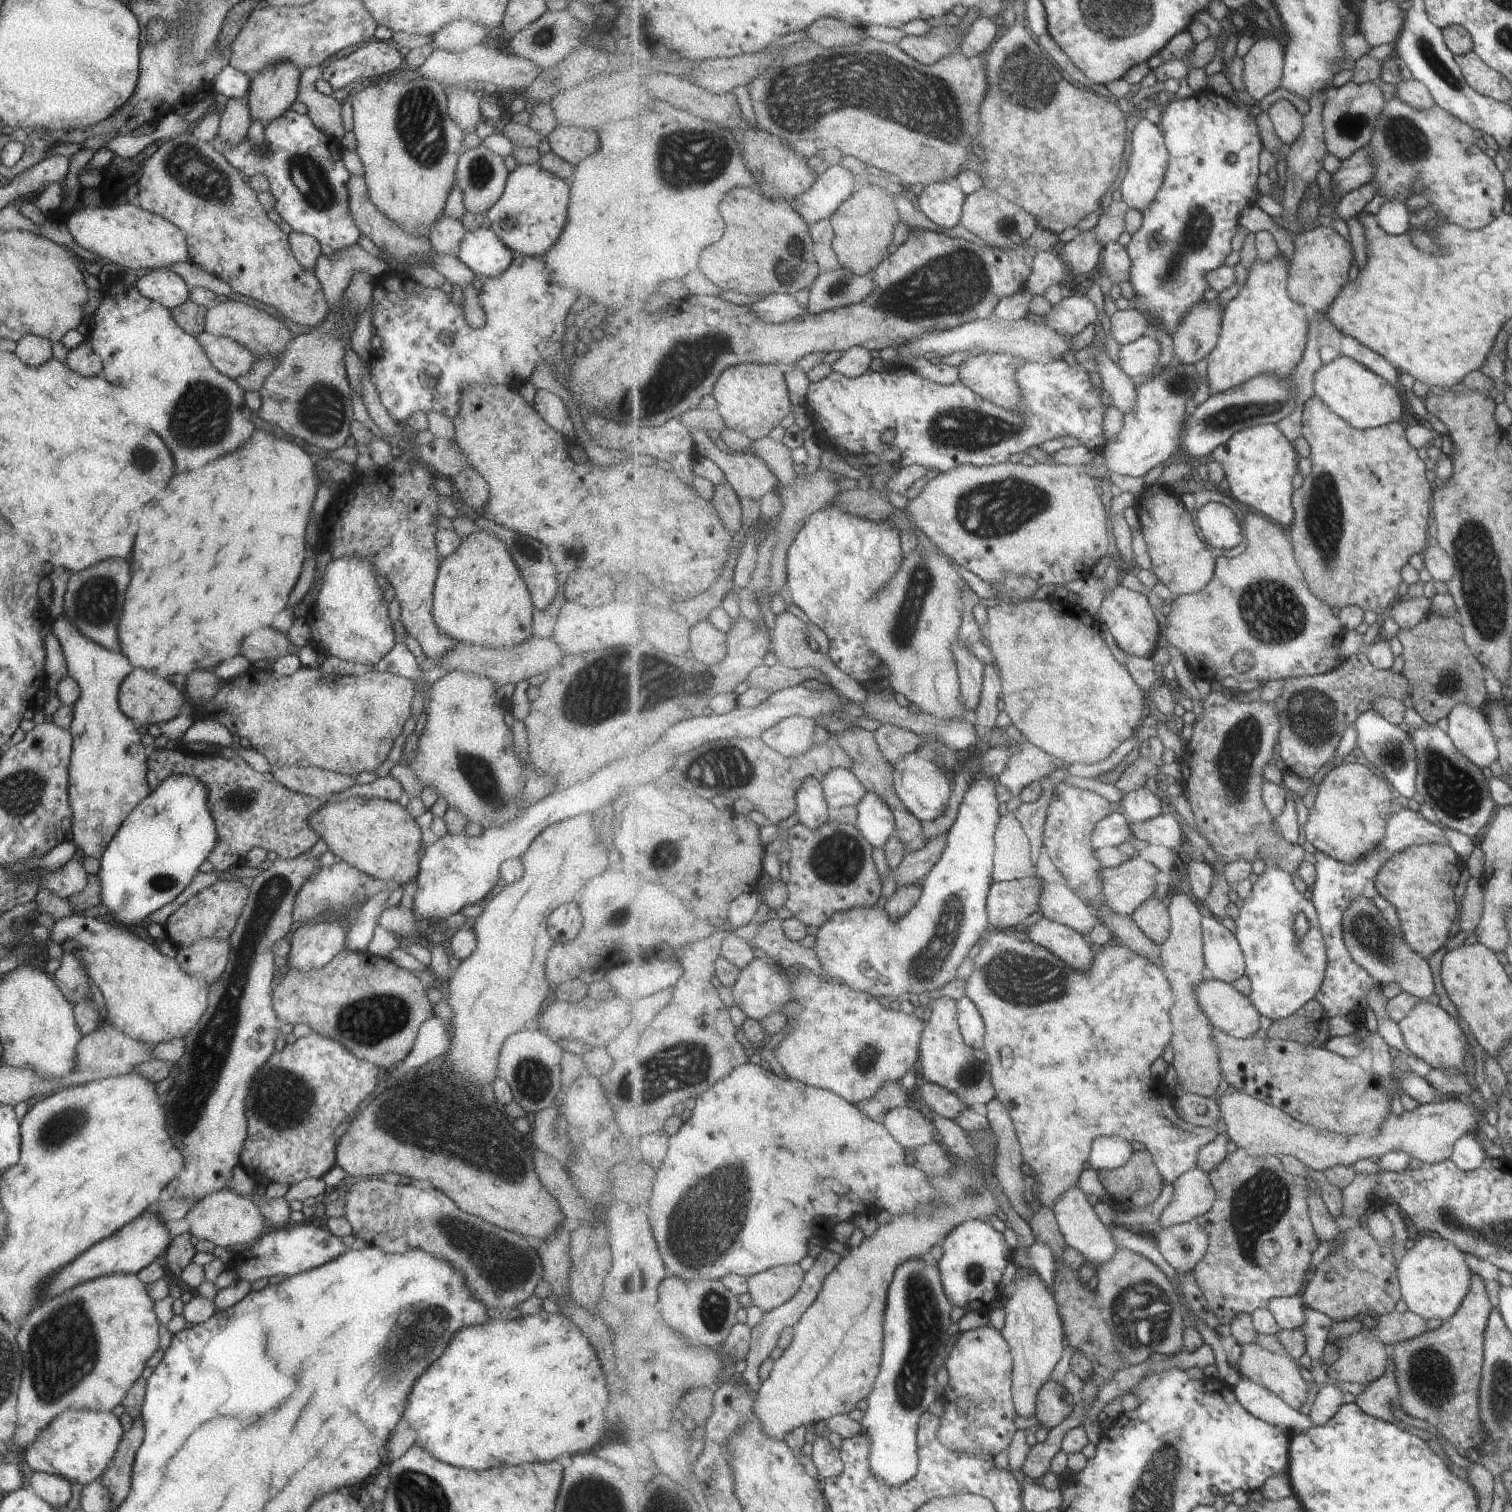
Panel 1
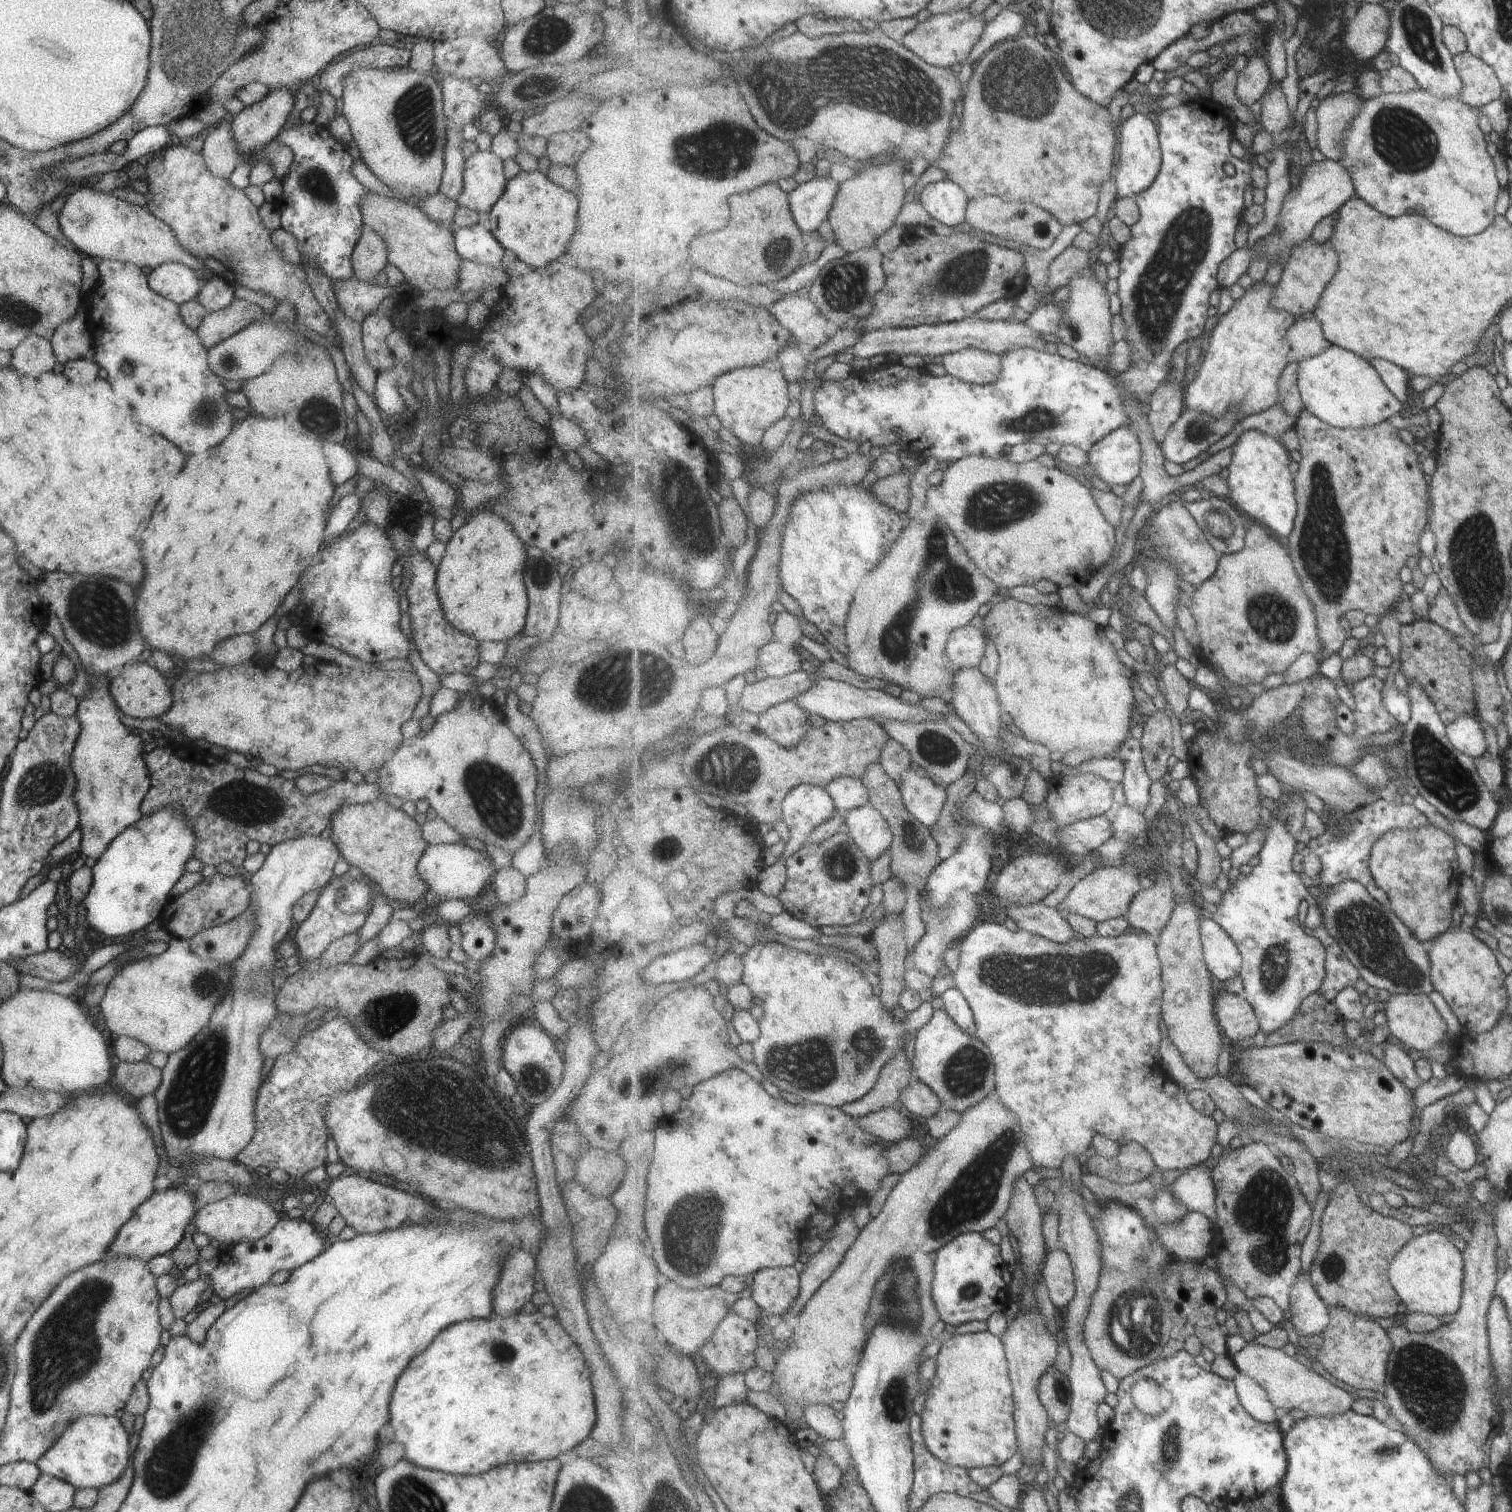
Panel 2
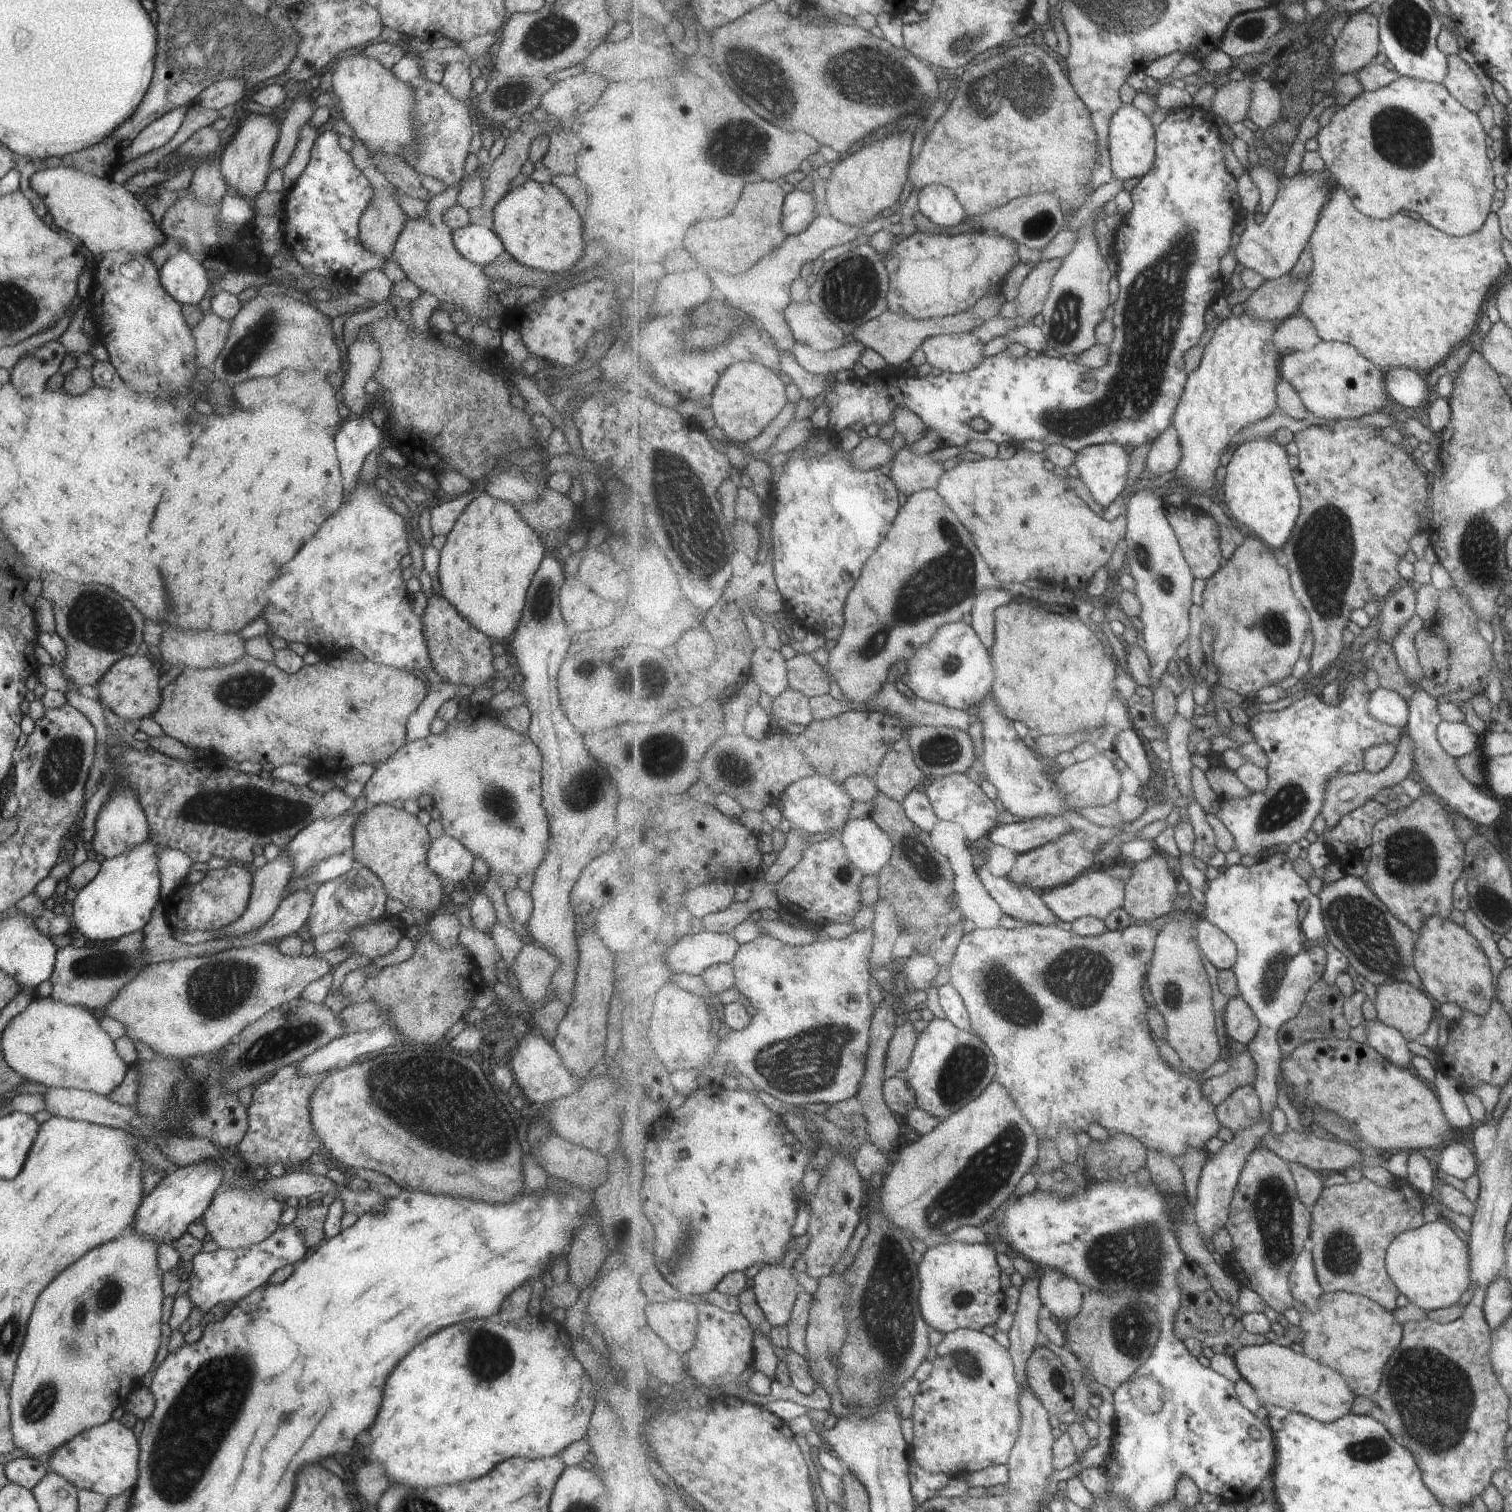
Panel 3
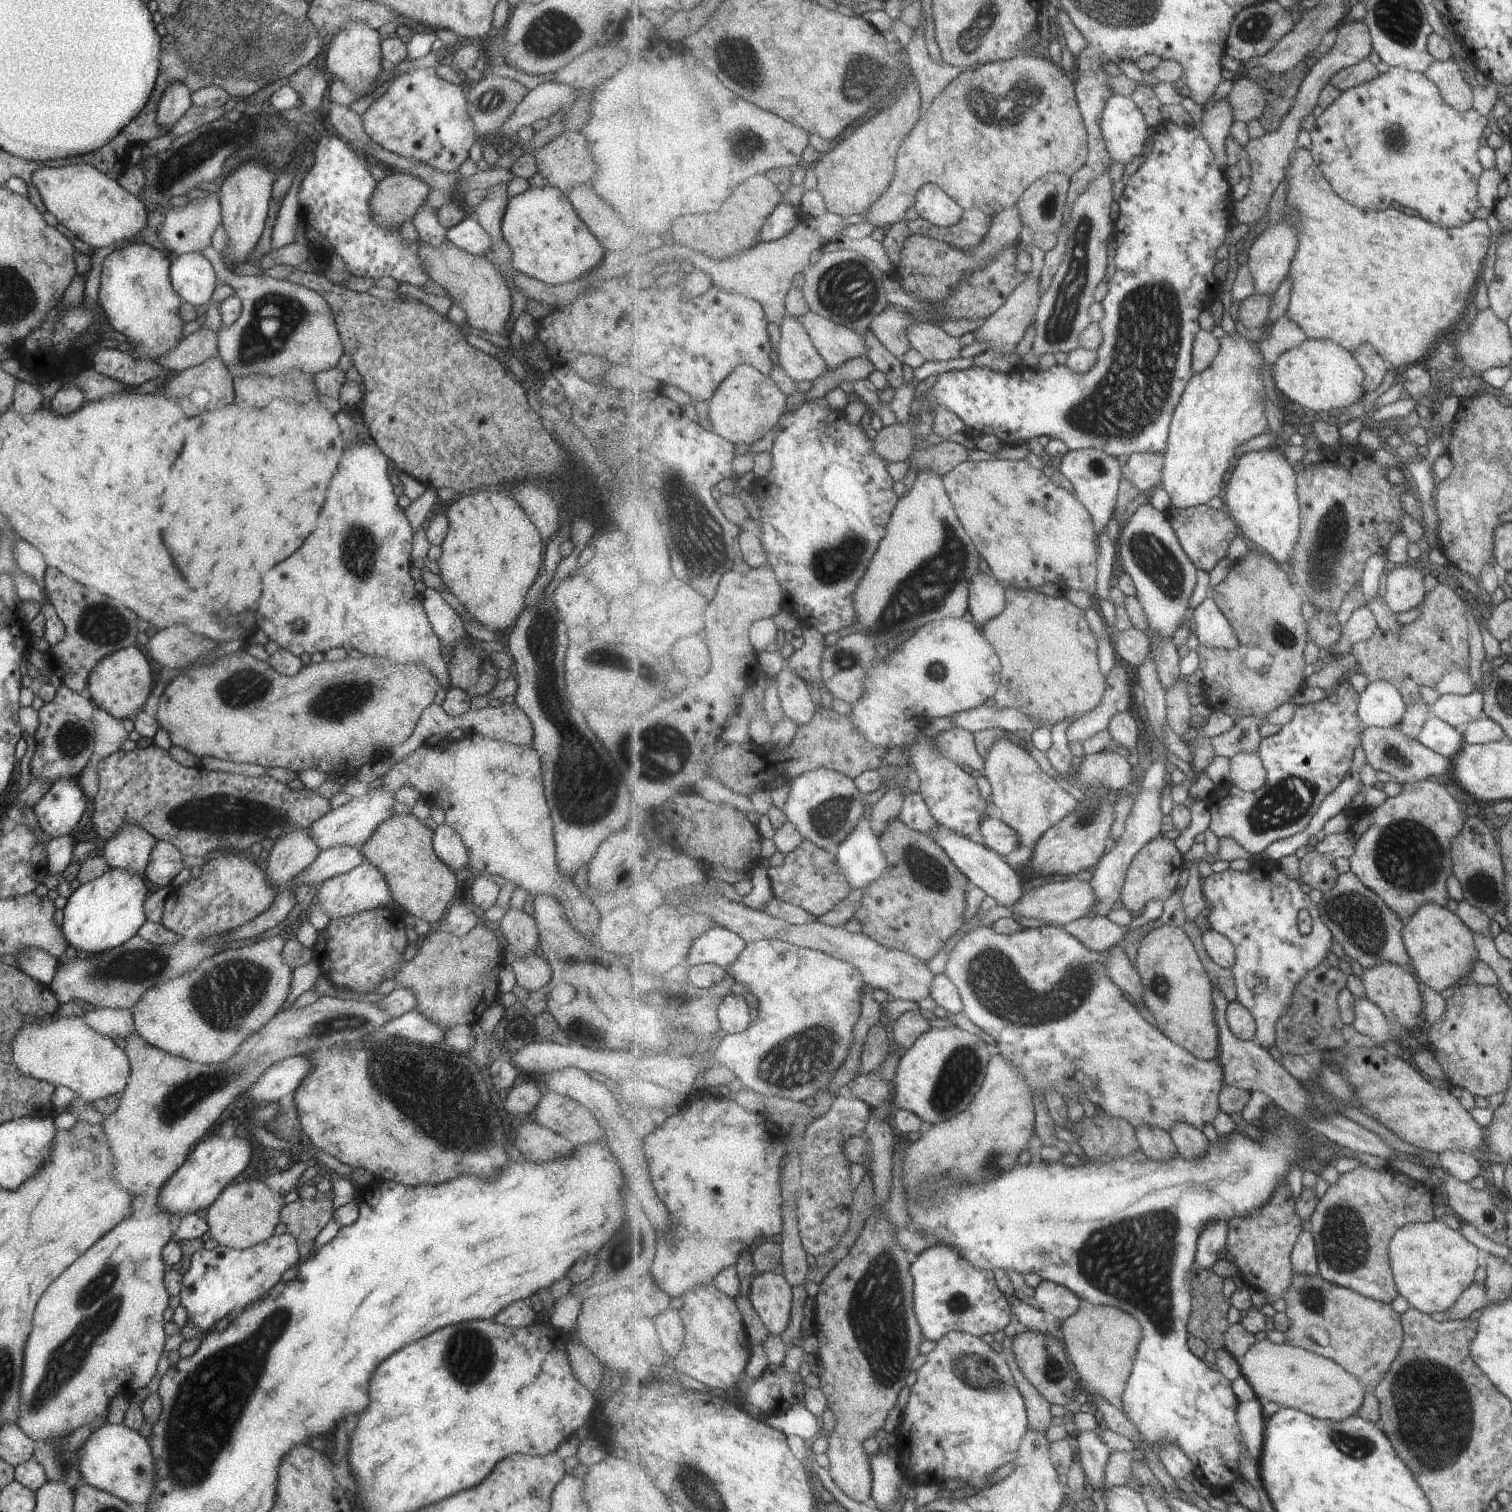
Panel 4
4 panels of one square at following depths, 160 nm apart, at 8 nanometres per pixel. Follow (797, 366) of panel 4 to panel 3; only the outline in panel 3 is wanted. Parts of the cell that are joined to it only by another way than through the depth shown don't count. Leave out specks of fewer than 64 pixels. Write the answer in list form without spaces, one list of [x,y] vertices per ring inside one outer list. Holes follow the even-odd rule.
[[[849,339],[841,348],[827,352],[816,351],[813,347],[797,343],[793,356],[805,370],[816,375],[828,375],[853,368],[866,348],[861,341],[855,339]]]

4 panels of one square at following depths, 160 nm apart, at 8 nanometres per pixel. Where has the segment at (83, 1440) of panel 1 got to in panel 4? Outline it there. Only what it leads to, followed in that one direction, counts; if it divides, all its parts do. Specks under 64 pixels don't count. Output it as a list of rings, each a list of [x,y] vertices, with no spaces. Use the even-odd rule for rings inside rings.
[[[104,1422],[89,1434],[76,1452],[80,1484],[92,1486],[126,1503],[147,1502],[155,1484],[154,1460],[146,1438],[138,1431],[129,1430],[122,1422],[116,1425]]]

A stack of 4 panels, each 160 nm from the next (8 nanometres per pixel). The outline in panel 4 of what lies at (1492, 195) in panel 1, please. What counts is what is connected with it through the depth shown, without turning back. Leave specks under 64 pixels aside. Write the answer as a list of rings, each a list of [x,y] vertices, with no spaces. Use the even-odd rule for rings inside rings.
[[[1405,67],[1391,68],[1391,72],[1382,74],[1379,78],[1368,83],[1350,88],[1329,107],[1327,110],[1320,110],[1317,113],[1317,119],[1314,127],[1309,131],[1312,139],[1312,155],[1316,159],[1318,166],[1324,174],[1324,178],[1328,178],[1333,188],[1341,198],[1348,203],[1356,206],[1359,210],[1364,211],[1386,211],[1391,209],[1393,202],[1398,202],[1403,207],[1409,207],[1421,213],[1421,218],[1433,223],[1435,226],[1445,228],[1459,228],[1473,220],[1473,212],[1479,207],[1479,200],[1476,198],[1476,190],[1479,188],[1480,174],[1484,168],[1479,164],[1476,152],[1478,151],[1479,138],[1481,132],[1487,125],[1487,118],[1481,116],[1475,109],[1468,110],[1465,113],[1453,110],[1448,103],[1441,98],[1440,91],[1437,87],[1429,82],[1429,79],[1423,73],[1416,73],[1405,70]]]

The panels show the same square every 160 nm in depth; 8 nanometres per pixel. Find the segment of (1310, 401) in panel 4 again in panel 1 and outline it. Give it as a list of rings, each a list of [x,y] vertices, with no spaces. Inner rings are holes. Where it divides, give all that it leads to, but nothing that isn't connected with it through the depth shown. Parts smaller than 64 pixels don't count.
[[[1341,357],[1325,365],[1316,375],[1316,394],[1335,414],[1358,429],[1374,429],[1399,423],[1404,414],[1403,395],[1368,367],[1349,357]]]

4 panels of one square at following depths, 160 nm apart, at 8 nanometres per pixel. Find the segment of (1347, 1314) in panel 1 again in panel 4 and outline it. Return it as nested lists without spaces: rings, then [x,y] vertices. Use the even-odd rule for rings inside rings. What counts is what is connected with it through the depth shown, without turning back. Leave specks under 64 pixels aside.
[[[1363,1165],[1350,1173],[1343,1173],[1339,1182],[1329,1186],[1320,1199],[1312,1216],[1312,1234],[1314,1236],[1321,1276],[1333,1284],[1347,1287],[1369,1298],[1391,1304],[1400,1291],[1390,1262],[1390,1245],[1393,1235],[1404,1226],[1413,1223],[1426,1223],[1432,1218],[1431,1192],[1421,1192],[1424,1182],[1415,1180],[1404,1173],[1389,1169],[1372,1169]]]

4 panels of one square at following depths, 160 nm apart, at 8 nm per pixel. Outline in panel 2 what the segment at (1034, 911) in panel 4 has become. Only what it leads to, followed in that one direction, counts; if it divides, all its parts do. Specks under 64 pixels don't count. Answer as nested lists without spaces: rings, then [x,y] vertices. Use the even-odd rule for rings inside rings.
[[[1099,866],[1083,880],[1080,880],[1070,891],[1058,908],[1086,916],[1096,923],[1120,919],[1129,914],[1129,907],[1138,892],[1143,890],[1135,870],[1130,873],[1115,866]]]

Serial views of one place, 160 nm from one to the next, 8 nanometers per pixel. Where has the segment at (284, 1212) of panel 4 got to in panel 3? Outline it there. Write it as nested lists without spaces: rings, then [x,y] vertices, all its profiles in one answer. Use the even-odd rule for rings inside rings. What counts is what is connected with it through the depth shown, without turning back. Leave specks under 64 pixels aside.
[[[317,1204],[314,1208],[296,1207],[296,1217],[292,1223],[299,1229],[305,1246],[317,1247],[324,1238],[324,1225],[328,1206]]]

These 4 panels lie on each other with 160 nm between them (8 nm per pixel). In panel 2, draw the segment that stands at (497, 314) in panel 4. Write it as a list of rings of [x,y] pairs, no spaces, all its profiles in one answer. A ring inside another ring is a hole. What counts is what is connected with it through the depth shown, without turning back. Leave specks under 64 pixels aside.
[[[365,191],[358,205],[362,218],[361,224],[376,232],[383,239],[386,248],[386,262],[402,272],[404,276],[403,282],[411,286],[413,291],[418,290],[420,293],[425,293],[433,288],[435,290],[455,288],[458,281],[458,266],[462,260],[455,250],[451,230],[427,218],[416,206],[399,199],[390,199],[379,193]]]

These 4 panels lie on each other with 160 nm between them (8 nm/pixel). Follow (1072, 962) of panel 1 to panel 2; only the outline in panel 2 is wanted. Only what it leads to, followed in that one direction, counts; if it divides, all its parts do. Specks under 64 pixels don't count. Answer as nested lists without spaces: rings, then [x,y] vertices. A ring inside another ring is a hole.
[[[1043,903],[1007,905],[1005,912],[1020,929],[1045,937],[1051,942],[1064,945],[1078,936],[1057,908],[1045,906]]]

